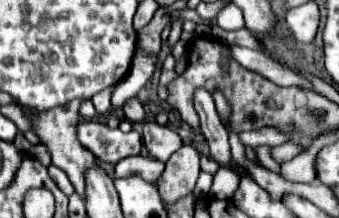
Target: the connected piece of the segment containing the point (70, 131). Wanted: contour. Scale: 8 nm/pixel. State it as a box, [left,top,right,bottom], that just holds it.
[24,100,96,200]

